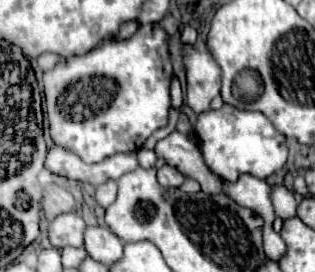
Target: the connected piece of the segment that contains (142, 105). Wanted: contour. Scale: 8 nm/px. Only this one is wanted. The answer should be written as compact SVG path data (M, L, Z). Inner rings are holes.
M145 24L127 38L115 42L103 42L83 56L69 56L65 62L57 62L43 74L43 94L47 104L49 132L55 146L61 146L77 154L83 162L99 162L119 152L135 152L143 142L159 128L167 124L169 116L169 82L173 76L167 32L161 24Z

